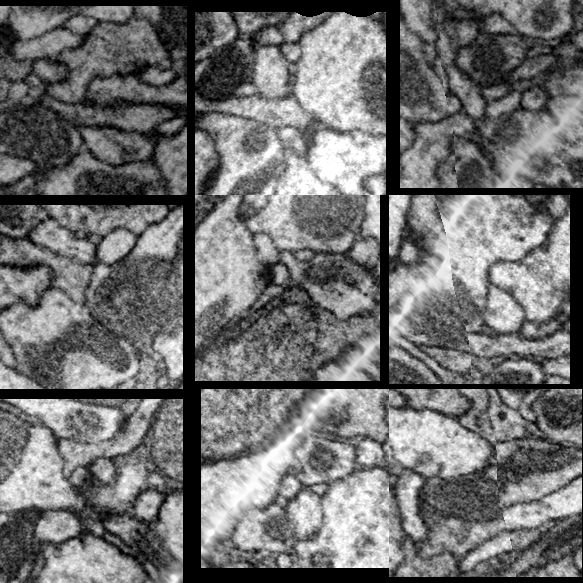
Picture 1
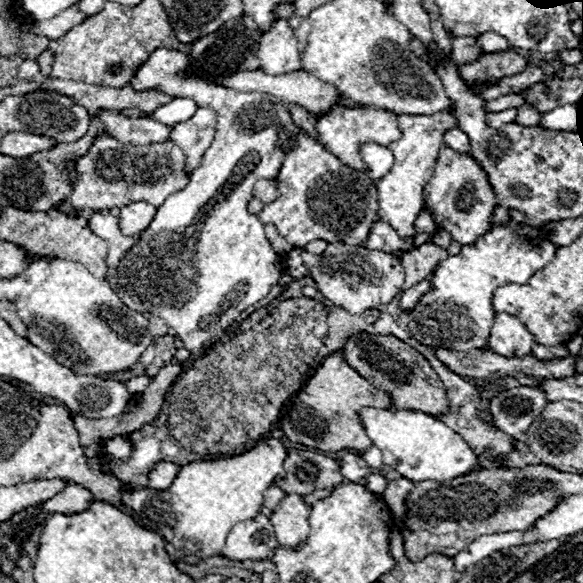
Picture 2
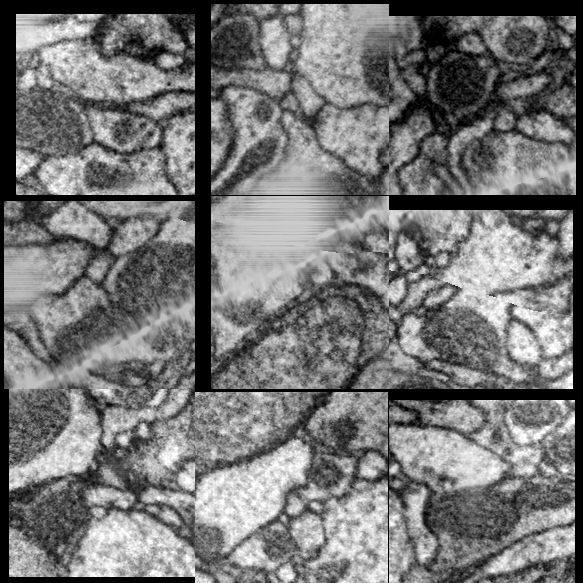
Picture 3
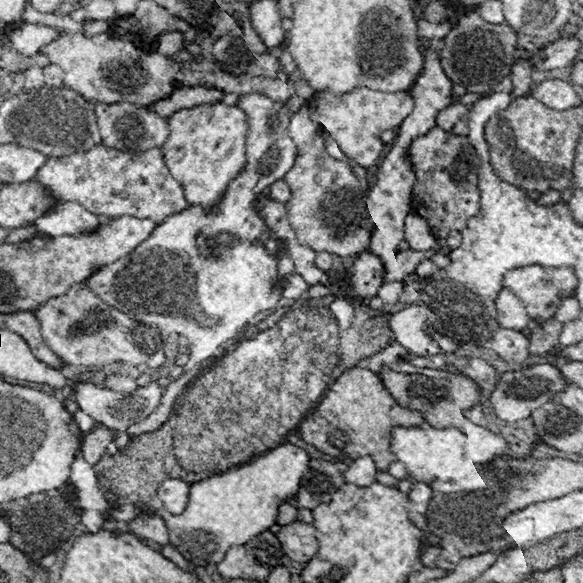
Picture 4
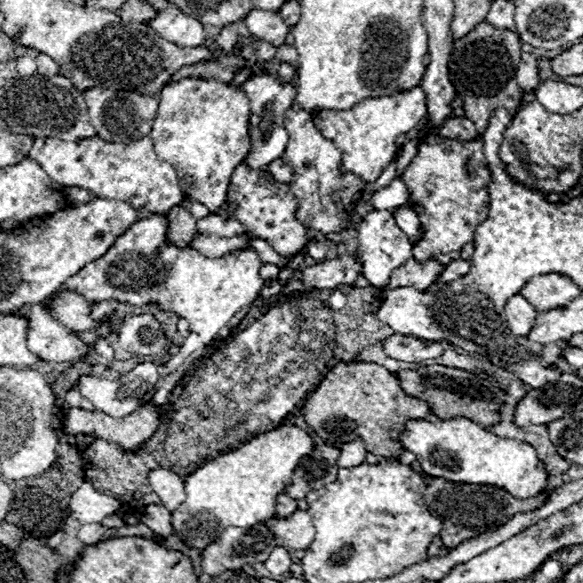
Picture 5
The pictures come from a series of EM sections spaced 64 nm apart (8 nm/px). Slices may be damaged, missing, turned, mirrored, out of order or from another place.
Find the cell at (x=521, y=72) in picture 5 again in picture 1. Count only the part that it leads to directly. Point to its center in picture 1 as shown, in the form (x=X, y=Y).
(x=533, y=100)

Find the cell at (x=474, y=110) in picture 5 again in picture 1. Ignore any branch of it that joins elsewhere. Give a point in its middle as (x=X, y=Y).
(x=488, y=61)

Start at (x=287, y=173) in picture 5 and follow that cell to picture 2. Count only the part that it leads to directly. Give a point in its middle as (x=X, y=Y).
(x=267, y=191)

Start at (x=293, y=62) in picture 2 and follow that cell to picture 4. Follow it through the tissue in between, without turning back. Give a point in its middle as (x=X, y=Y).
(x=267, y=21)

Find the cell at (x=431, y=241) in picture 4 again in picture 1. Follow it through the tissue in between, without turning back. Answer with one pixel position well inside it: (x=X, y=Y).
(x=409, y=254)

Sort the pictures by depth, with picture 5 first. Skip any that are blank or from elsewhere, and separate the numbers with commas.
5, 4, 3, 1, 2

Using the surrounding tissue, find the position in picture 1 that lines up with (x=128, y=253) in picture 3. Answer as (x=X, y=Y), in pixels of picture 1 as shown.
(x=103, y=268)

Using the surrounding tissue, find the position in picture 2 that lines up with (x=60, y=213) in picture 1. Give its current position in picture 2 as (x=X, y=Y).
(x=75, y=186)

